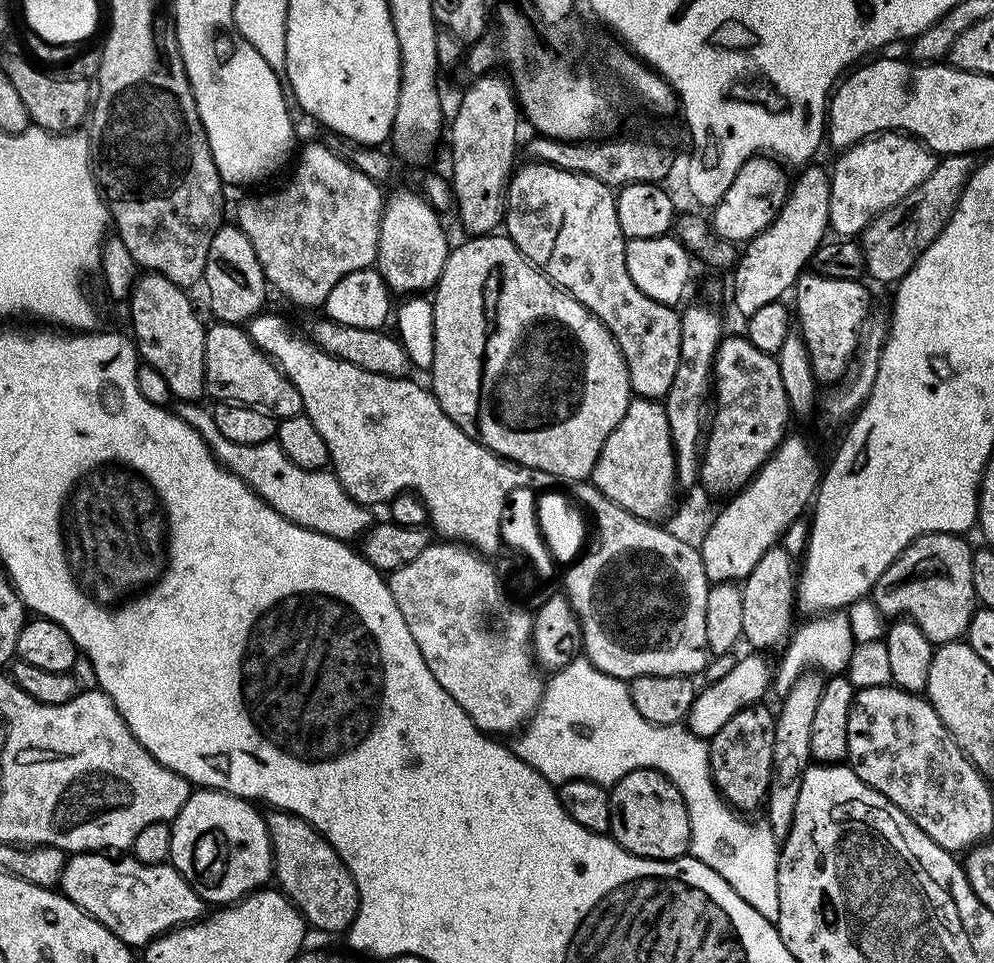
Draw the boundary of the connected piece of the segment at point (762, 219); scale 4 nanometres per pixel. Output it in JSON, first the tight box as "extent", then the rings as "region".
{"extent":[710,154,790,242],"region":[[[757,154],[744,163],[738,174],[734,174],[734,182],[726,186],[726,194],[722,194],[711,209],[710,227],[720,240],[747,242],[775,222],[790,187],[789,181],[784,181],[783,170],[773,157]]]}

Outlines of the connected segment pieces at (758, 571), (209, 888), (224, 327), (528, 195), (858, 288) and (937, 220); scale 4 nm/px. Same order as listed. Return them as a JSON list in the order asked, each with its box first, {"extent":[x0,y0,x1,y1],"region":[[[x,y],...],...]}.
[{"extent":[740,546,798,650],"region":[[[777,546],[766,550],[766,554],[762,554],[760,561],[754,565],[754,570],[750,570],[750,574],[742,581],[740,593],[742,594],[742,630],[744,631],[743,639],[749,640],[753,644],[753,649],[764,650],[760,648],[776,648],[779,649],[792,635],[794,631],[794,623],[792,624],[792,607],[797,607],[796,585],[798,583],[798,572],[794,567],[794,557],[786,551],[783,546]]]},{"extent":[170,788,273,906],"region":[[[200,788],[189,791],[182,810],[171,821],[170,863],[209,905],[231,906],[273,879],[268,821],[259,810],[240,796]]]},{"extent":[204,323,303,421],"region":[[[213,323],[204,333],[204,391],[216,402],[248,404],[261,408],[277,421],[303,413],[302,394],[294,390],[294,382],[278,367],[275,360],[260,351],[238,324]]]},{"extent":[502,162,682,400],"region":[[[524,162],[508,181],[502,228],[534,267],[582,302],[610,330],[628,367],[633,393],[646,400],[667,396],[682,346],[680,312],[673,305],[646,298],[634,286],[626,270],[626,241],[618,226],[616,192],[590,174]]]},{"extent":[794,274,868,385],"region":[[[815,274],[801,275],[798,284],[794,320],[808,347],[812,373],[821,385],[831,385],[849,375],[862,347],[864,323],[868,320],[868,292],[860,280],[839,280]]]},{"extent":[858,152,977,286],"region":[[[966,152],[937,159],[930,178],[926,178],[922,186],[914,186],[902,202],[894,202],[894,206],[882,210],[866,225],[858,239],[864,251],[864,270],[869,277],[872,275],[878,283],[892,286],[916,265],[930,242],[934,242],[934,238],[942,234],[946,222],[950,222],[977,163],[977,157]]]}]

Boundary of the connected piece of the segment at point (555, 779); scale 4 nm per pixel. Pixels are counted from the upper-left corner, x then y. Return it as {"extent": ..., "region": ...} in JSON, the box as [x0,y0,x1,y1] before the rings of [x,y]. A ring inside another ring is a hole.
{"extent":[516,658,781,922],"region":[[[587,658],[572,659],[564,668],[555,669],[547,677],[536,713],[519,729],[516,738],[516,757],[538,770],[538,774],[542,774],[542,778],[546,778],[554,786],[571,780],[589,780],[595,784],[611,786],[639,768],[652,768],[667,776],[682,794],[686,810],[690,814],[691,855],[706,862],[710,870],[722,874],[722,878],[730,882],[738,898],[750,902],[750,906],[754,906],[754,910],[758,910],[762,918],[773,922],[778,918],[778,862],[781,845],[771,832],[771,827],[767,822],[747,824],[744,821],[747,819],[720,795],[716,783],[712,781],[707,739],[695,736],[691,730],[680,724],[658,726],[646,722],[646,718],[642,718],[642,714],[634,710],[625,681],[598,670]],[[599,704],[613,704],[616,708],[606,709],[604,717],[600,717],[600,712],[596,709]]]}

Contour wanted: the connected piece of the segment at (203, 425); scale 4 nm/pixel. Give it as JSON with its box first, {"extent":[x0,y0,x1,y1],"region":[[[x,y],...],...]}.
{"extent":[174,402,374,542],"region":[[[180,402],[175,405],[174,411],[207,442],[208,449],[212,451],[213,456],[229,472],[234,473],[242,482],[246,482],[248,487],[255,490],[256,495],[261,496],[278,514],[282,514],[282,518],[286,518],[311,532],[317,532],[323,536],[333,536],[335,540],[345,542],[352,542],[352,539],[355,541],[368,531],[374,520],[374,517],[368,513],[371,511],[354,498],[350,498],[350,494],[346,494],[346,490],[338,482],[335,472],[331,470],[302,470],[302,466],[294,466],[294,462],[290,462],[290,458],[286,458],[286,454],[282,454],[280,447],[272,440],[262,442],[258,446],[242,446],[238,442],[230,442],[230,438],[222,438],[218,426],[214,426],[211,411],[207,407],[199,408],[200,406],[196,402]]]}

